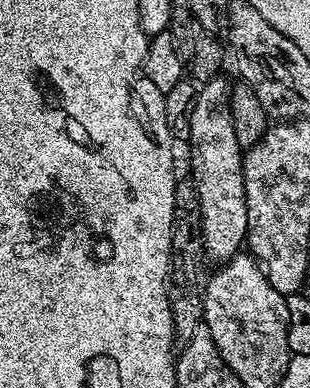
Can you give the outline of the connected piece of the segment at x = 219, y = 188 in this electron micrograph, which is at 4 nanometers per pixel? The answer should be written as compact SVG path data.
M223 77L207 80L198 88L196 104L188 121L186 134L191 137L191 176L189 182L195 187L197 201L200 202L201 233L203 253L212 264L227 263L234 255L244 250L249 225L249 209L245 205L245 181L243 180L244 148L239 146L237 133L233 133L233 113L231 112L232 84Z

